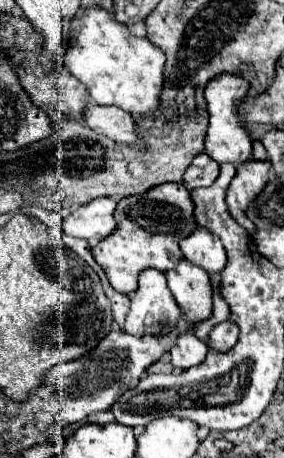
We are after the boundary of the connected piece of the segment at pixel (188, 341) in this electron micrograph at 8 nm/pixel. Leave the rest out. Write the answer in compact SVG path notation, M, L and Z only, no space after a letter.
M192 331L182 333L178 337L178 343L170 349L172 365L180 367L180 369L190 369L190 367L202 363L206 353L208 353L206 343L202 343Z

